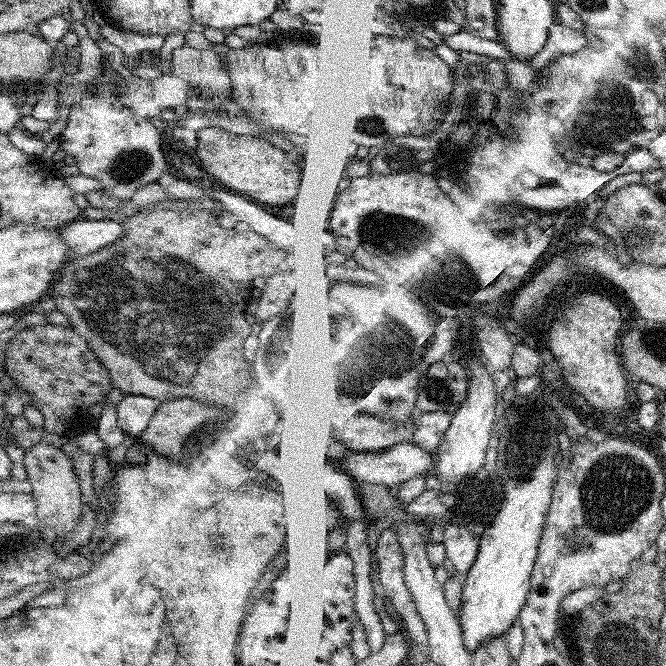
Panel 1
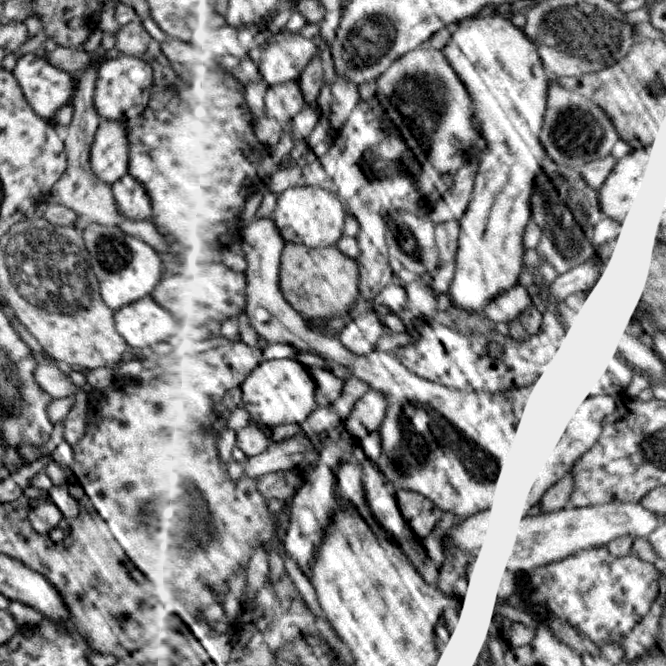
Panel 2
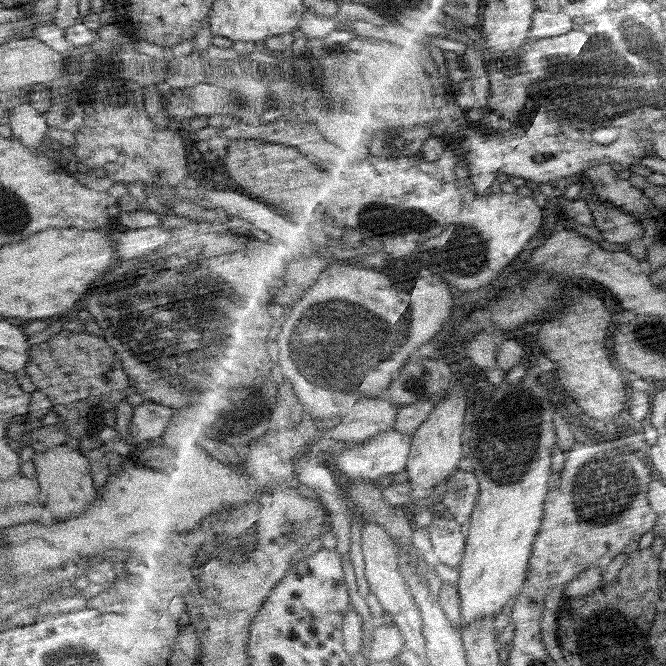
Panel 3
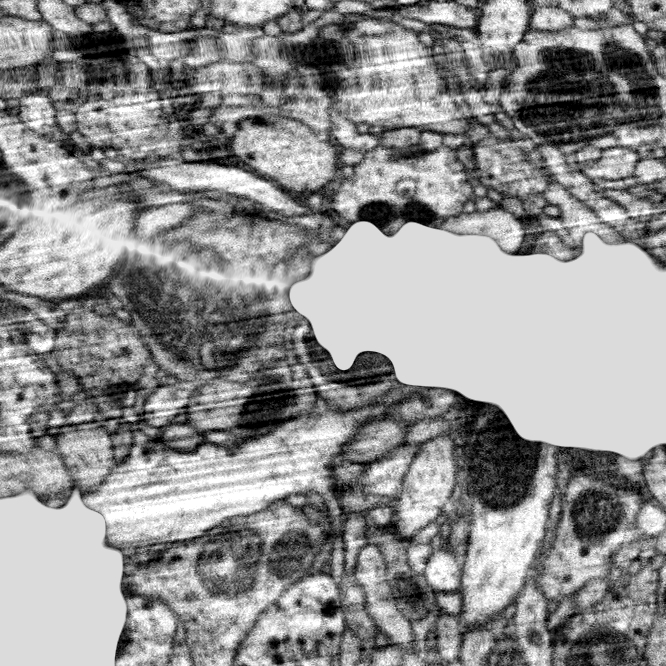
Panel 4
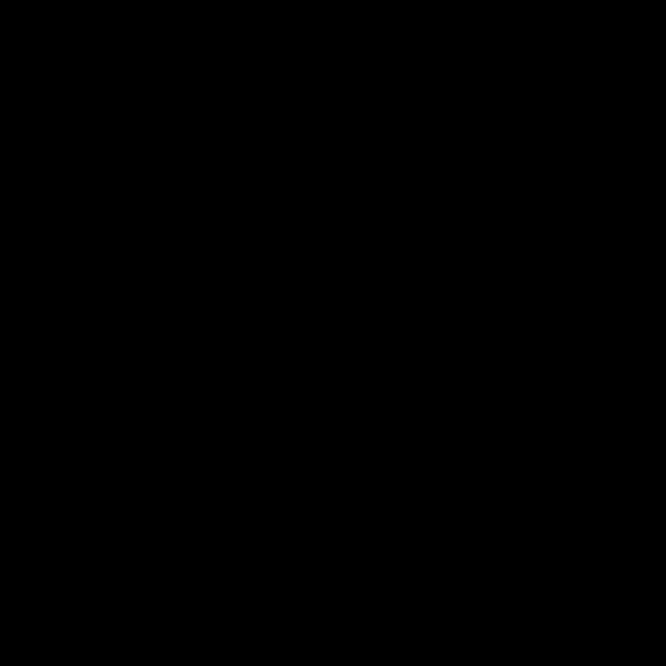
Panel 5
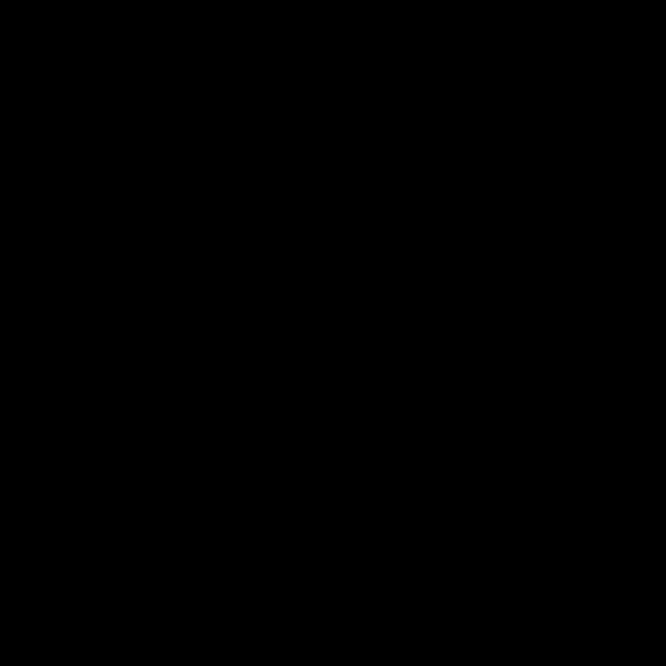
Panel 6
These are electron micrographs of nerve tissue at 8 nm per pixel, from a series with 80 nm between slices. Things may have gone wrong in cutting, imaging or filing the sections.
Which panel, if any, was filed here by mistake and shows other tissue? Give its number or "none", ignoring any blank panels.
2

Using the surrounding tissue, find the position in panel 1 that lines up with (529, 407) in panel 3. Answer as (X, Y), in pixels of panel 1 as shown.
(547, 414)

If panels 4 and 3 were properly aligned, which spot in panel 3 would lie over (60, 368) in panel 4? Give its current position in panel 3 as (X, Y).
(40, 386)

